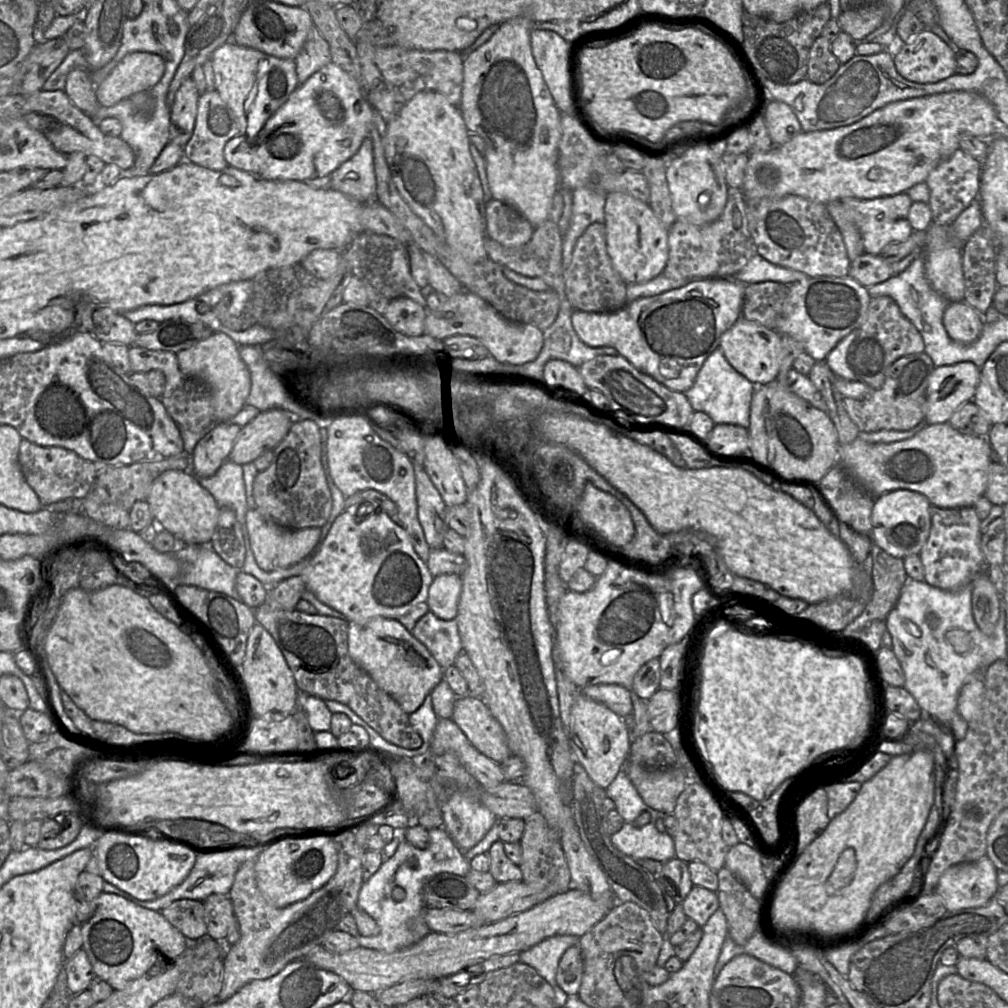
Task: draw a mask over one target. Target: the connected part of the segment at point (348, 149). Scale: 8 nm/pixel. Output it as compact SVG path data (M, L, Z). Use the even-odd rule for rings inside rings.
M329 63L314 73L305 83L299 85L290 95L288 100L267 120L262 130L255 139L248 140L243 135L238 135L230 139L224 146L224 158L229 166L239 170L249 172L268 180L285 181L307 181L312 178L324 177L330 175L334 170L349 160L359 150L363 140L369 137L371 122L373 119L374 109L366 98L366 95L360 84L352 78L347 72L339 66Z

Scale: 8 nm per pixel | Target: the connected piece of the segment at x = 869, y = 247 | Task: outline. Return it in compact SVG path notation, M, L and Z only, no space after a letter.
M906 192L871 200L844 198L841 201L862 215L860 234L864 254L880 255L887 246L906 240L914 231L908 220L909 210L913 202Z

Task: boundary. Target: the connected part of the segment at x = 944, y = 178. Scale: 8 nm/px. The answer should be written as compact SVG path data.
M959 148L930 172L925 184L930 192L928 205L932 211L933 223L951 226L961 212L978 200L981 170L981 162Z

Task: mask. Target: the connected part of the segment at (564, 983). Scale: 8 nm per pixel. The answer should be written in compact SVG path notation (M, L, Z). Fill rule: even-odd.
M579 946L569 947L562 955L556 971L556 982L567 996L578 994L583 972L584 961Z

